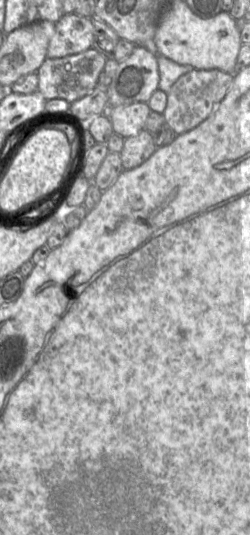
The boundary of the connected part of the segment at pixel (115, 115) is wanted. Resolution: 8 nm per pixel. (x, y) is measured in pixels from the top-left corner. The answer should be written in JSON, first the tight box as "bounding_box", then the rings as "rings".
{"bounding_box":[107,102,151,139],"rings":[[[137,102],[109,107],[107,116],[111,121],[114,133],[126,139],[144,130],[150,112],[151,109],[147,103]]]}

